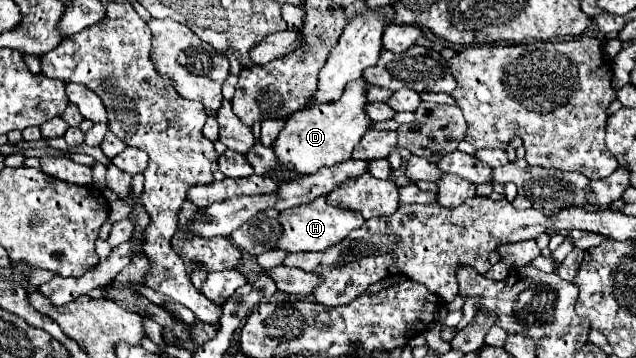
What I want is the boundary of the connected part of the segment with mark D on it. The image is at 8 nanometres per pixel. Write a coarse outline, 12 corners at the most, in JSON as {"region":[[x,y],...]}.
{"region":[[366,80],[298,110],[272,144],[278,168],[350,160],[368,132]]}

